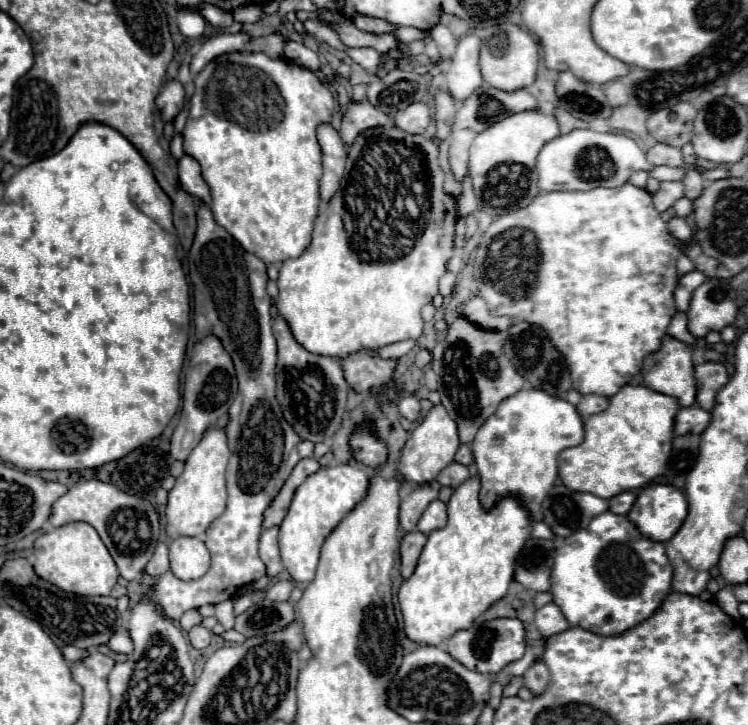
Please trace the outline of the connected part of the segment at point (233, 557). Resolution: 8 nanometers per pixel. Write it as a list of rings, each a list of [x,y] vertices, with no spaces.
[[[199,205],[197,233],[187,257],[195,301],[195,335],[197,341],[205,339],[207,335],[215,335],[221,341],[223,349],[233,359],[239,395],[237,403],[233,403],[229,409],[229,421],[225,425],[231,449],[231,459],[227,465],[227,509],[205,533],[205,547],[211,553],[211,567],[201,579],[189,583],[179,583],[179,579],[167,571],[153,589],[163,613],[175,621],[179,621],[189,609],[231,599],[239,587],[265,575],[265,565],[257,553],[263,511],[275,499],[293,467],[301,461],[301,453],[303,457],[313,457],[313,445],[311,453],[305,453],[305,441],[283,419],[283,411],[277,401],[277,345],[271,331],[271,297],[265,291],[265,263],[239,247],[241,245],[215,223],[209,205]]]

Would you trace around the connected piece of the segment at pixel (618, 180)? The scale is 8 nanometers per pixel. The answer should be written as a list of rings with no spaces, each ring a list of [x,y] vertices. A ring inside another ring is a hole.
[[[577,129],[549,141],[537,155],[537,177],[541,191],[591,191],[595,187],[619,187],[635,171],[651,171],[651,165],[639,145],[619,133],[597,133]]]

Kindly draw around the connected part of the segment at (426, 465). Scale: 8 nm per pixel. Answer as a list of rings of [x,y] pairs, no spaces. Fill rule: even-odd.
[[[435,405],[429,411],[429,415],[425,417],[425,421],[411,433],[411,437],[407,439],[407,443],[403,447],[401,473],[403,473],[405,481],[415,483],[415,485],[435,483],[441,469],[445,469],[447,465],[453,463],[453,457],[455,457],[457,449],[459,449],[459,437],[457,437],[455,421],[451,421],[447,417],[447,411],[443,409],[443,405]]]

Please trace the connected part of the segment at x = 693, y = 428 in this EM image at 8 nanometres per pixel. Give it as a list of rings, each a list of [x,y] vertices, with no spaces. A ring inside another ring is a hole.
[[[699,405],[691,407],[681,407],[677,417],[675,417],[675,433],[685,435],[685,433],[703,433],[711,421],[711,413],[705,409],[699,409]]]

